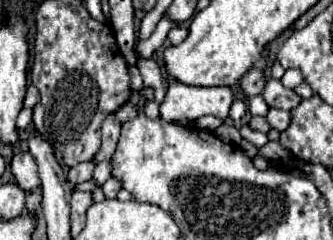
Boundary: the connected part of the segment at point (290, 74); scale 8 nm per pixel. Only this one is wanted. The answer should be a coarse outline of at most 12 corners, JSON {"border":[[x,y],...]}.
{"border":[[286,70],[282,76],[284,86],[300,86],[304,76],[300,70]]}

